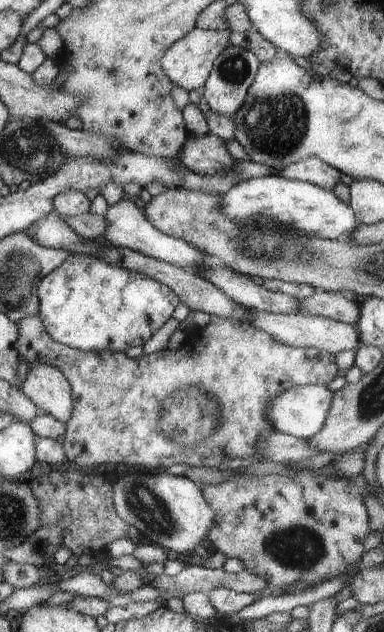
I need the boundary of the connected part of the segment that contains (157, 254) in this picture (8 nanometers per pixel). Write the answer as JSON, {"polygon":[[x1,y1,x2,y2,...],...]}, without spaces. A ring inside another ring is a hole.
{"polygon":[[123,197,119,202,110,205,105,218,108,220,109,228,103,238,106,242,110,242,112,246,140,252,146,257,153,257,154,259,181,267,187,272,200,273,205,268,204,256,207,252,184,239,178,239,158,230,130,198]]}

